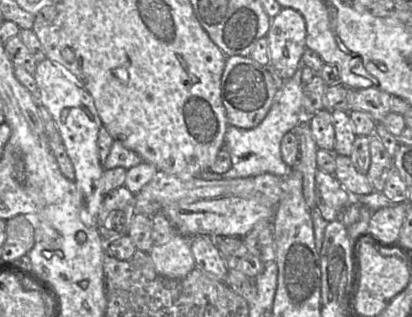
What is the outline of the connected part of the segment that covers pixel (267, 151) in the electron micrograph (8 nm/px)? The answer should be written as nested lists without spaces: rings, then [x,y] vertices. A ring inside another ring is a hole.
[[[300,62],[293,76],[283,84],[280,98],[273,103],[265,118],[252,129],[240,129],[229,125],[221,150],[228,152],[231,166],[223,173],[213,173],[206,170],[196,178],[205,181],[224,180],[256,176],[262,173],[271,173],[280,177],[287,177],[292,167],[282,159],[280,144],[284,135],[294,131],[296,126],[305,117],[303,109],[303,86],[301,80],[302,69],[305,65]]]

